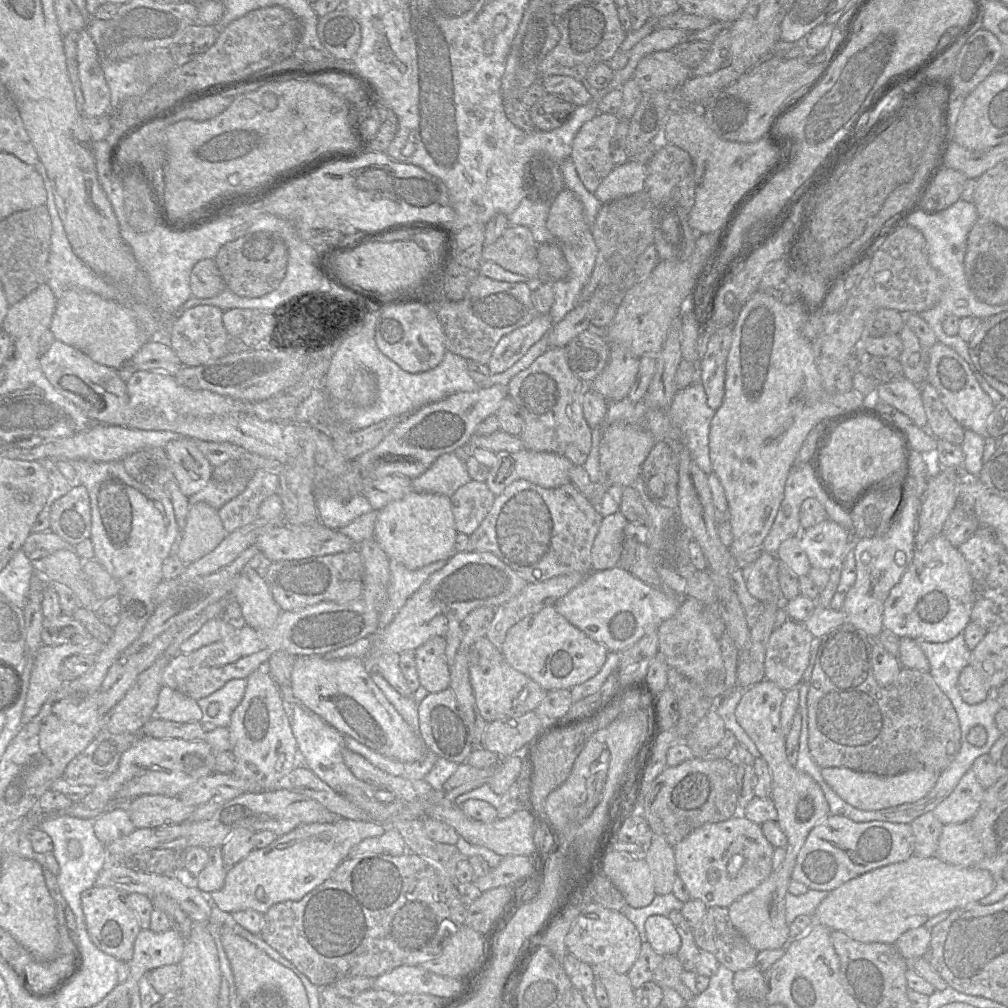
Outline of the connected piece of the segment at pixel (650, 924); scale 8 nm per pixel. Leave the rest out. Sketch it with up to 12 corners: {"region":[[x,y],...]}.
{"region":[[668,916],[646,919],[647,941],[676,956],[681,939]]}

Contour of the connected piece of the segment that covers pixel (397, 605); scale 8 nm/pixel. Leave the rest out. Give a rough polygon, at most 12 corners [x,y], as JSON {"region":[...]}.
{"region":[[389,560],[387,601],[379,628],[390,624],[412,594],[431,574],[439,560],[409,570]]}

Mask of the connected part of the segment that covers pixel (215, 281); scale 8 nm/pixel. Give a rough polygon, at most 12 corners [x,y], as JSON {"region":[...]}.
{"region":[[214,259],[190,274],[193,297],[212,298],[226,288]]}

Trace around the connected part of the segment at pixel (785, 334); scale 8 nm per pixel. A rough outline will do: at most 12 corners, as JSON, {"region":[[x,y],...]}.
{"region":[[756,290],[733,327],[712,469],[734,557],[761,549],[825,419],[807,313]]}

